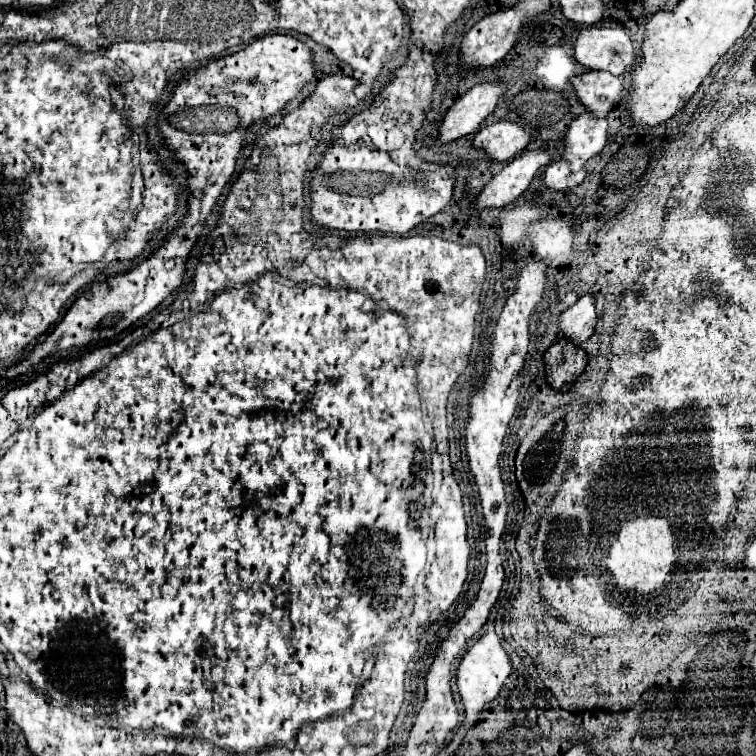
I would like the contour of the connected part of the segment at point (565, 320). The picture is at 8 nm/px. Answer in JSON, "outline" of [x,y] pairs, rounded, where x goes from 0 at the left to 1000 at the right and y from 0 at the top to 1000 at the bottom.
{"outline":[[[775,389],[759,405],[746,410],[738,421],[738,447],[749,447],[759,458],[775,452],[791,426],[791,415],[786,415],[786,407],[786,394]]]}

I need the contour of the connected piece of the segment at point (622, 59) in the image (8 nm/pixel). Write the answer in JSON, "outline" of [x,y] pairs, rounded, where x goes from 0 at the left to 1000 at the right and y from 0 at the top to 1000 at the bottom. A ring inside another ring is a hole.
{"outline":[[[778,34],[767,40],[759,53],[759,77],[765,85],[772,85],[780,93],[804,93],[812,101],[823,101],[839,82],[839,61],[823,37]]]}

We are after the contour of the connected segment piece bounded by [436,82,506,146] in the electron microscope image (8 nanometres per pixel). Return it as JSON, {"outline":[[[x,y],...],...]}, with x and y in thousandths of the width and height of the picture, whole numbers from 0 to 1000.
{"outline":[[[643,108],[619,119],[587,151],[577,175],[577,188],[585,193],[598,185],[627,177],[635,164],[653,148],[667,116],[667,111]]]}

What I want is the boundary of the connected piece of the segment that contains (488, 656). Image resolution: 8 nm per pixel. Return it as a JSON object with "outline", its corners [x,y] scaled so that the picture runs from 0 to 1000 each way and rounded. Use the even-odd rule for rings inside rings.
{"outline":[[[643,836],[614,865],[614,870],[608,873],[606,886],[603,886],[603,907],[606,907],[608,923],[614,929],[615,951],[598,980],[589,988],[590,997],[603,995],[603,989],[607,989],[619,963],[627,955],[640,958],[640,937],[646,937],[646,931],[651,931],[651,926],[656,926],[656,921],[661,921],[661,897],[669,897],[669,886],[675,886],[675,870],[672,870],[669,860],[664,857],[661,844],[653,836]],[[661,892],[667,892],[667,894],[661,894]]]}

